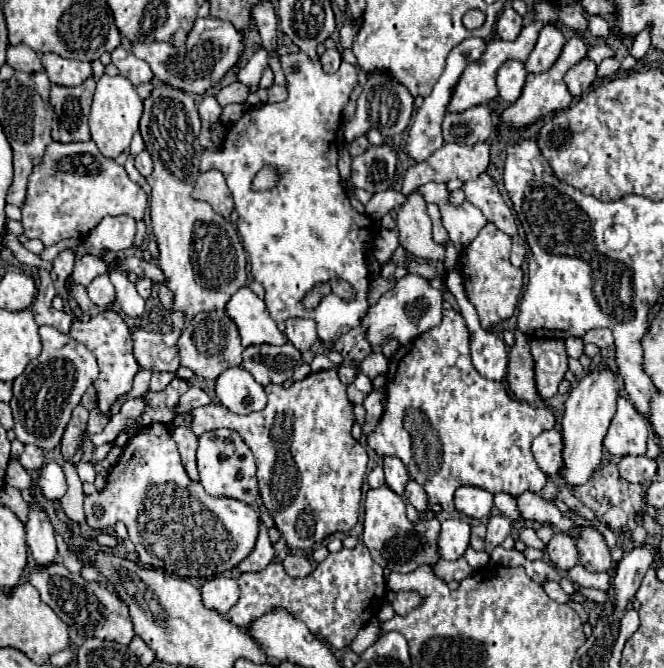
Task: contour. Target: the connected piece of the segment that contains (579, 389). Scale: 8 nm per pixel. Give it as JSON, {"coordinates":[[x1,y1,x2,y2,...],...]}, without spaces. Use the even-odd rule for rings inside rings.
{"coordinates":[[610,368,590,370,584,378,576,382,566,400,566,412,562,418,562,438,564,438,564,480,568,486,584,484,602,458,602,440,608,432,612,416,616,414,616,400,620,394,620,376]]}

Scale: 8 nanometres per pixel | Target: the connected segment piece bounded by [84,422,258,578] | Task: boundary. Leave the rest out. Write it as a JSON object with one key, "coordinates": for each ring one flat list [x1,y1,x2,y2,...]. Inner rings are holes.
{"coordinates":[[152,422,128,440,118,462,106,476,106,486,102,490,86,494,84,512,88,526,98,532,114,528,116,522,126,524,128,538,134,542,140,562,180,578,214,578,236,568,254,550,258,536,258,512,252,506,226,496,208,496,198,482,192,482,188,478,178,446,166,422],[94,504,104,506,104,516,100,520,92,514]]}

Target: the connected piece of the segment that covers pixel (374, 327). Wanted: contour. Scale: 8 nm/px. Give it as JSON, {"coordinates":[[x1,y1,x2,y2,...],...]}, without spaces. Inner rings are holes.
{"coordinates":[[406,274,396,288,386,292,376,306,370,306,362,324,368,328,368,340,372,346,380,346,382,342,394,338,400,344,408,344,410,340,418,338,420,334,440,326,442,322,442,292,432,288,430,280,418,274]]}

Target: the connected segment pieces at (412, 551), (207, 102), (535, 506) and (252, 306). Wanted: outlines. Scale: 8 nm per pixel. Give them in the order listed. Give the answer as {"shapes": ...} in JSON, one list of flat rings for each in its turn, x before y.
{"shapes":[[[388,486,368,490,364,500,364,536,362,542,368,546,374,562,382,566,386,572,400,572,408,574,414,572,420,566,434,566,440,562,438,554,438,534,440,534,440,522,438,518,410,522,406,516,406,502,396,492,392,492]],[[206,94,204,96,204,100,200,102,198,110,200,110,200,120,202,120,202,126,204,128,210,128,214,122,220,120,222,108,220,108,220,104,216,102,216,98,212,94]],[[524,492,516,498,518,510,524,520,536,520,540,524,556,524,562,532,572,532,572,522,566,520,556,504,548,498,542,498,540,494,534,492]],[[240,288,230,302,226,304,226,316,236,324,238,334,242,338,242,346,250,344,276,344,282,346,286,342,284,334,276,328,266,304,250,290]]]}

